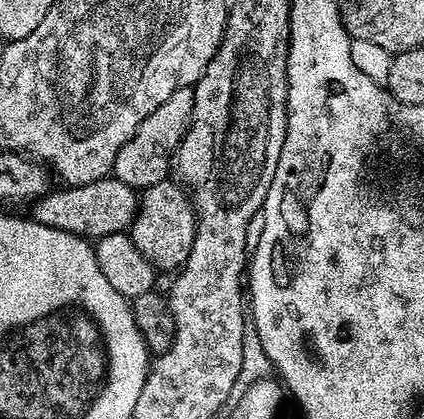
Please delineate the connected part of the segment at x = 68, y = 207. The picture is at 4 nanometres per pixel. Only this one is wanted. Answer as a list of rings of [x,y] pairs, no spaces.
[[[107,176],[92,184],[61,189],[51,189],[33,203],[33,206],[35,205],[34,214],[32,213],[33,221],[48,228],[76,234],[80,238],[97,240],[129,231],[134,217],[138,215],[139,191],[133,186],[124,184],[119,178]]]

